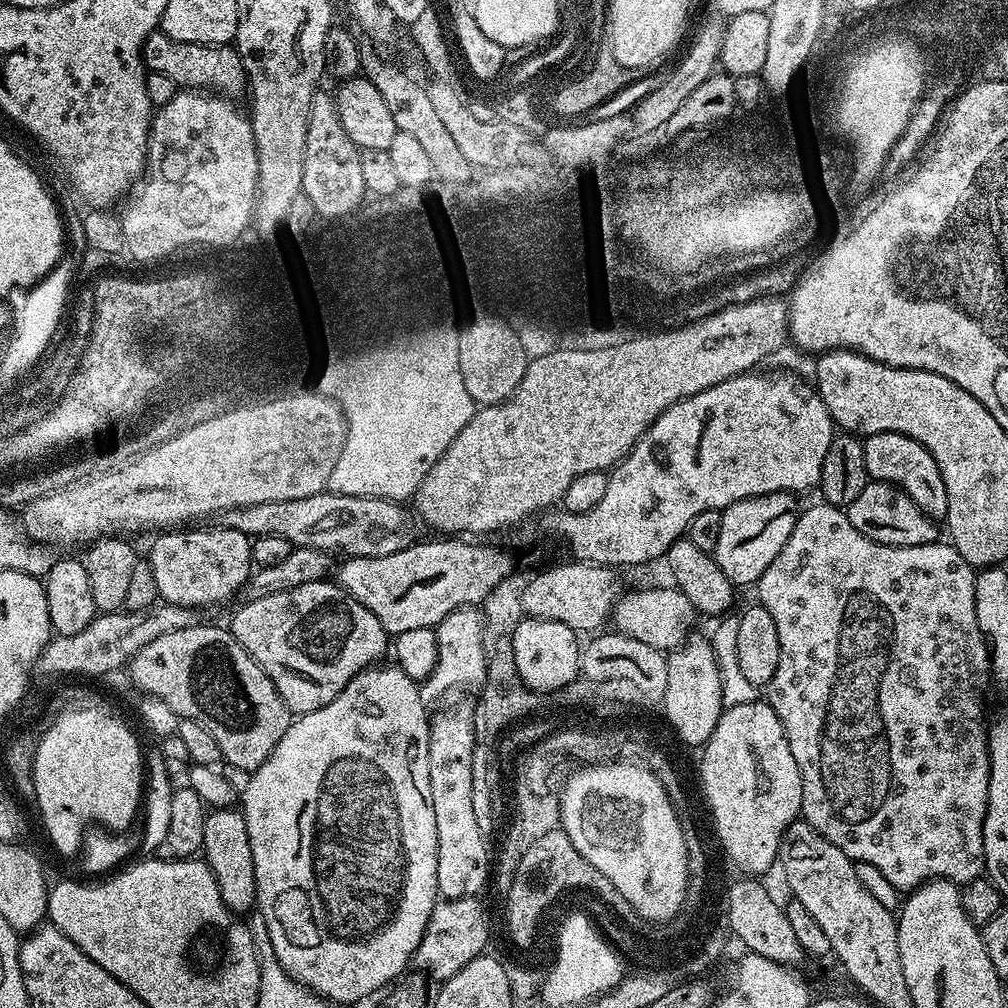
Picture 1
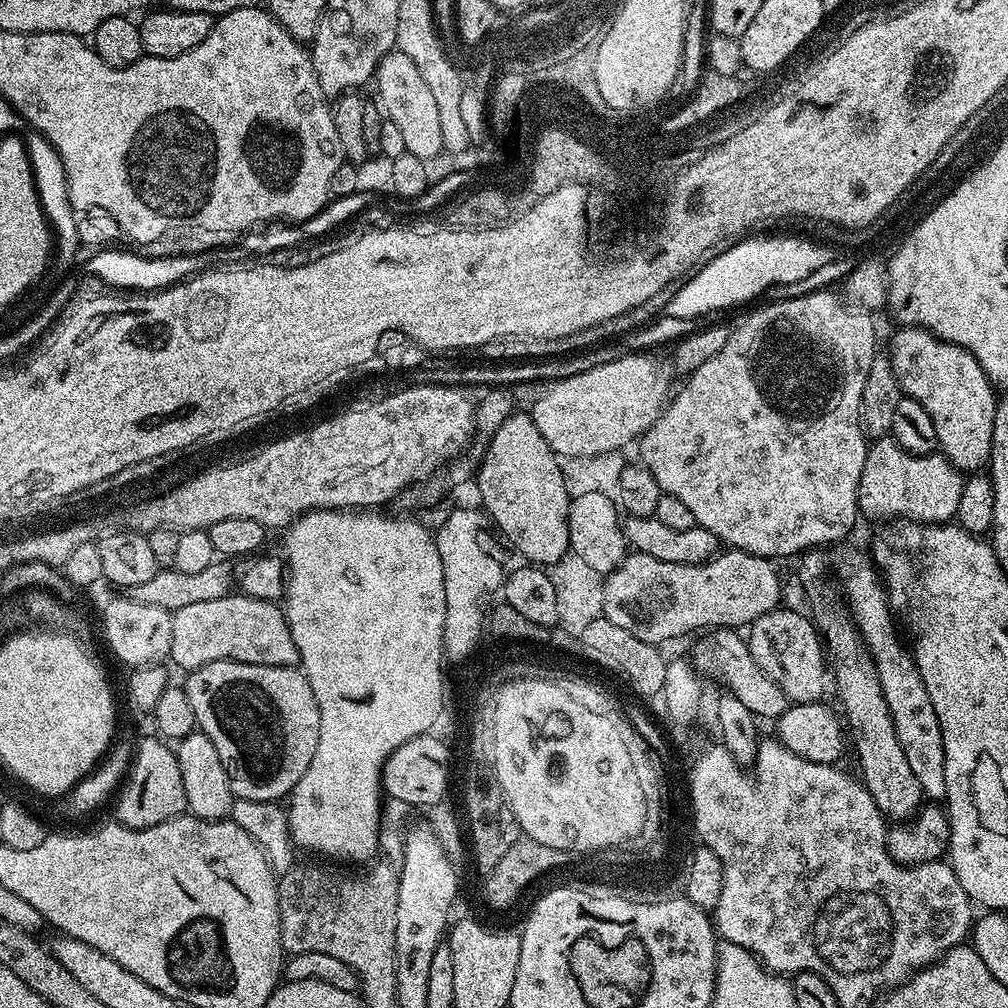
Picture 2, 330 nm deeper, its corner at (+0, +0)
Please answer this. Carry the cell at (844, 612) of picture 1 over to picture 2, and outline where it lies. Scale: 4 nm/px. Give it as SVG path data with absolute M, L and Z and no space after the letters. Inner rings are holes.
M856 548L850 549L837 564L835 561L834 572L835 575L836 572L840 575L840 580L844 583L846 607L852 613L856 627L860 629L860 637L868 645L872 660L876 663L886 706L894 718L902 750L906 750L906 762L910 762L910 770L914 770L914 778L918 778L925 797L932 802L943 801L946 794L946 754L942 750L942 730L938 714L934 714L930 694L926 694L926 682L922 682L922 674L918 674L916 659L905 645L904 648L900 645L900 640L896 637L898 624L892 609L888 607L884 581L871 559L865 553L863 556Z

